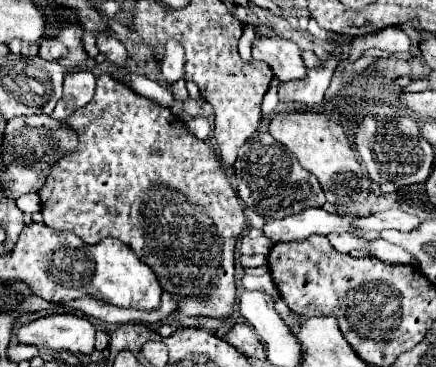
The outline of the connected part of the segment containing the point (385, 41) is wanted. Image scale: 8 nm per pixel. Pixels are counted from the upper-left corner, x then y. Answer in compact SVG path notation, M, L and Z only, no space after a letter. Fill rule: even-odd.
M384 28L376 34L368 34L362 38L356 38L352 42L352 52L350 52L350 62L358 60L360 54L368 48L380 48L380 50L388 50L388 52L410 52L412 42L410 38L396 28Z

